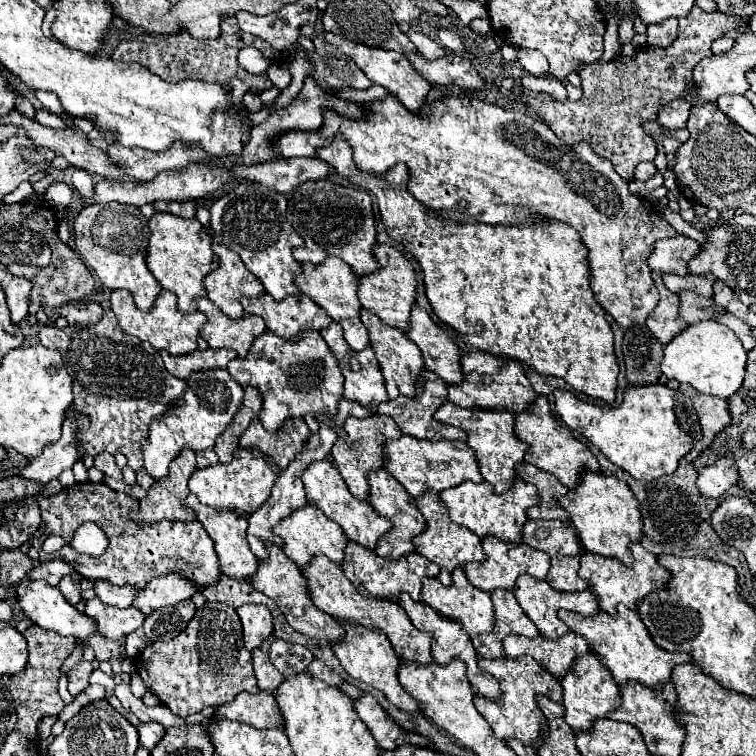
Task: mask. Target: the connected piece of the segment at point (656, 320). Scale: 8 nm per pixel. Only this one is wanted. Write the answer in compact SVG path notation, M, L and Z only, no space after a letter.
M652 271L654 277L654 285L660 291L660 301L656 305L656 309L648 315L646 319L646 327L654 333L654 337L662 343L668 345L682 329L688 327L688 323L680 317L678 307L680 307L680 299L676 293L670 293L666 289L662 281L662 273L660 271Z

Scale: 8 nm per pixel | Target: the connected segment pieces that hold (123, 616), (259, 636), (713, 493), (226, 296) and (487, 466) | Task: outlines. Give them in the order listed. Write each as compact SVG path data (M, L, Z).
M94 597L86 603L84 613L90 619L94 619L98 633L112 641L126 637L128 633L142 627L142 623L144 623L144 617L142 617L142 613L138 613L138 609L134 609L134 607L120 609L120 607L104 605L98 597Z
M240 605L236 613L244 629L244 645L248 651L254 651L272 633L270 609L266 605Z
M722 457L714 465L704 467L698 475L698 491L708 497L708 499L718 499L726 489L736 485L738 481L738 469L736 465L728 459Z
M208 227L208 233L212 235L212 249L220 259L220 265L216 271L208 273L204 277L204 289L206 297L222 309L224 315L230 319L240 319L244 315L244 309L238 301L238 297L258 297L264 293L262 283L254 279L254 275L242 265L242 259L224 247L222 243L214 243L214 233Z
M446 401L436 409L434 419L466 431L466 435L468 435L466 443L470 449L474 449L474 455L476 455L478 467L480 467L480 475L484 477L484 481L488 481L494 487L494 493L502 493L502 491L510 489L512 481L516 479L514 467L518 463L522 463L522 457L526 451L526 445L522 441L518 441L514 435L514 415L510 415L508 411L496 411L496 409L462 409L462 407Z

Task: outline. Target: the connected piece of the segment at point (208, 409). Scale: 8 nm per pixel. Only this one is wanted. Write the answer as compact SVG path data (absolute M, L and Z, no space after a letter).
M226 369L194 371L184 381L186 381L184 395L174 403L174 407L170 407L164 415L156 417L150 423L148 437L140 445L144 455L144 467L148 475L152 475L154 479L166 477L170 461L184 447L190 447L194 451L214 447L216 437L230 425L242 401L242 387L230 377Z

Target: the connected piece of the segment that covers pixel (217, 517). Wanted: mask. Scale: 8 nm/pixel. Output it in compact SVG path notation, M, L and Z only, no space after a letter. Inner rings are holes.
M192 493L186 497L184 501L186 505L190 505L196 513L196 519L204 525L204 529L208 531L208 535L212 537L214 545L216 545L216 553L220 559L220 567L224 575L230 577L242 577L242 579L250 579L250 575L254 575L256 567L258 567L258 559L254 557L254 553L250 553L248 547L248 539L246 539L246 529L248 529L248 519L232 509L212 509L206 507L202 503L198 503L198 497L194 497Z

